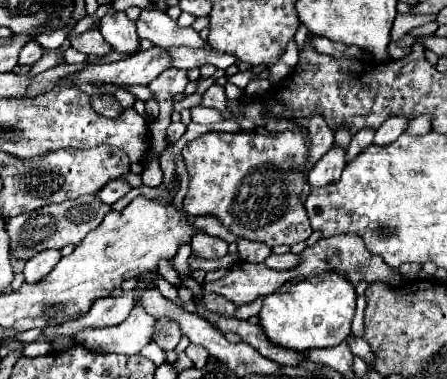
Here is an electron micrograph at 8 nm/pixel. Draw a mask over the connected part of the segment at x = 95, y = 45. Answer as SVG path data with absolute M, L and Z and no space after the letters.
M91 29L91 31L85 31L83 35L75 35L75 37L69 37L71 41L71 47L81 51L81 53L87 53L87 55L97 55L97 57L105 57L111 47L109 43L105 43L103 35L99 33L99 29Z

